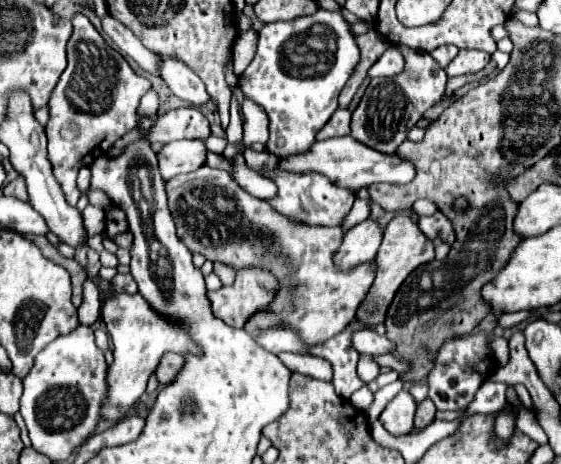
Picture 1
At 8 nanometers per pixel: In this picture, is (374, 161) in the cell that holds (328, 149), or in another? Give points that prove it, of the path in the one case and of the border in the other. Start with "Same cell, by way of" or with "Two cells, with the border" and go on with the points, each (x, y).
Same cell, by way of (351, 152)

